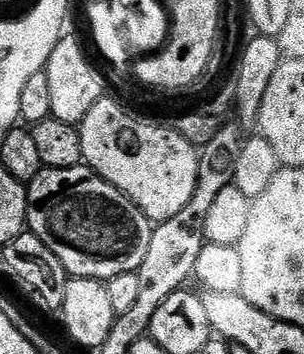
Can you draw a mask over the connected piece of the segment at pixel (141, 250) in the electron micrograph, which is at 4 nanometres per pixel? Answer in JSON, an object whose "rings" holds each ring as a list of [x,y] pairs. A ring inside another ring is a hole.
{"rings":[[[85,165],[72,169],[48,169],[43,167],[42,172],[26,188],[26,225],[36,237],[40,237],[40,241],[44,241],[44,245],[48,245],[48,249],[52,249],[52,253],[56,253],[56,257],[60,257],[60,265],[64,265],[64,269],[70,276],[75,279],[101,279],[103,281],[112,277],[120,277],[120,273],[138,271],[140,265],[144,265],[144,257],[148,253],[148,244],[152,241],[152,233],[155,228],[152,220],[127,195],[120,193],[120,189],[116,189],[108,181],[101,179],[92,168]]]}

